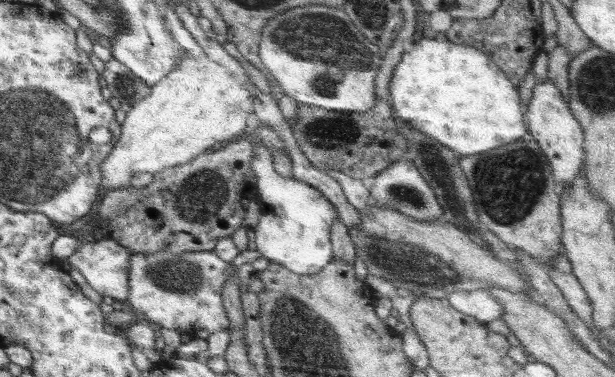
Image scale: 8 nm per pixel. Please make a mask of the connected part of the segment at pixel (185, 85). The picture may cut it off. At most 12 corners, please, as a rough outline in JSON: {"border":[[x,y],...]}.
{"border":[[180,59],[131,105],[99,165],[106,192],[239,138],[251,96]]}

